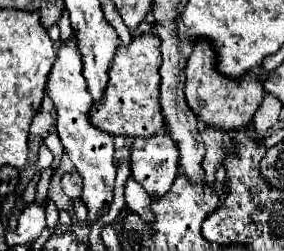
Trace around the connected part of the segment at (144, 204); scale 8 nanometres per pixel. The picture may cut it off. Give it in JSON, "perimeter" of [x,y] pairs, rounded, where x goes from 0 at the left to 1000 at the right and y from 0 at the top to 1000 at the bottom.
{"perimeter":[[[458,701],[444,717],[437,741],[437,789],[444,789],[444,829],[486,845],[500,861],[500,876],[528,884],[542,861],[528,845],[528,781],[514,773],[514,757],[472,717],[472,701]]]}

